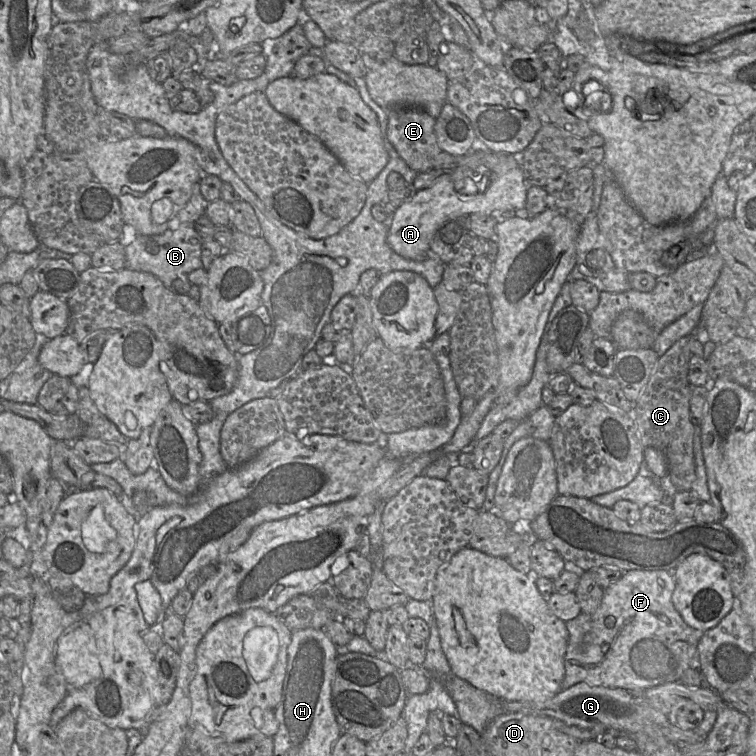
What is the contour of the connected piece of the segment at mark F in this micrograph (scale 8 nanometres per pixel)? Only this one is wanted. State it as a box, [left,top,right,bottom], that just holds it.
[562,570,703,694]

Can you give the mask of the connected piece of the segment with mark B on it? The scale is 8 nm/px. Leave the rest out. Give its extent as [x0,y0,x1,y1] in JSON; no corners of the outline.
[124,183,208,287]

